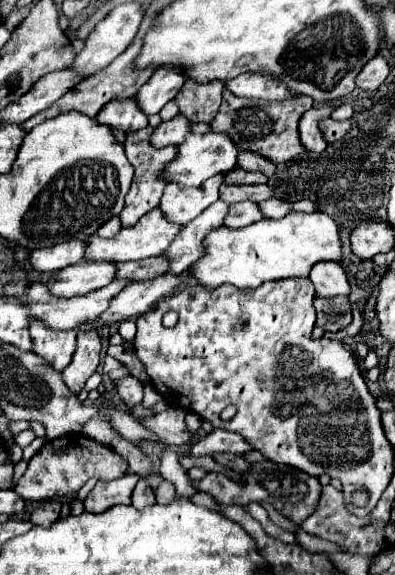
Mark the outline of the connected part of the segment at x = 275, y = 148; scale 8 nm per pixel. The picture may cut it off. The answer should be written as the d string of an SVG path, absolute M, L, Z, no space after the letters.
M223 89L223 103L219 107L219 113L211 121L211 131L231 133L241 151L257 151L273 163L285 163L307 151L299 139L297 125L299 117L307 109L311 109L311 105L313 99L303 95L285 101L245 101L243 97L237 97L231 91Z

